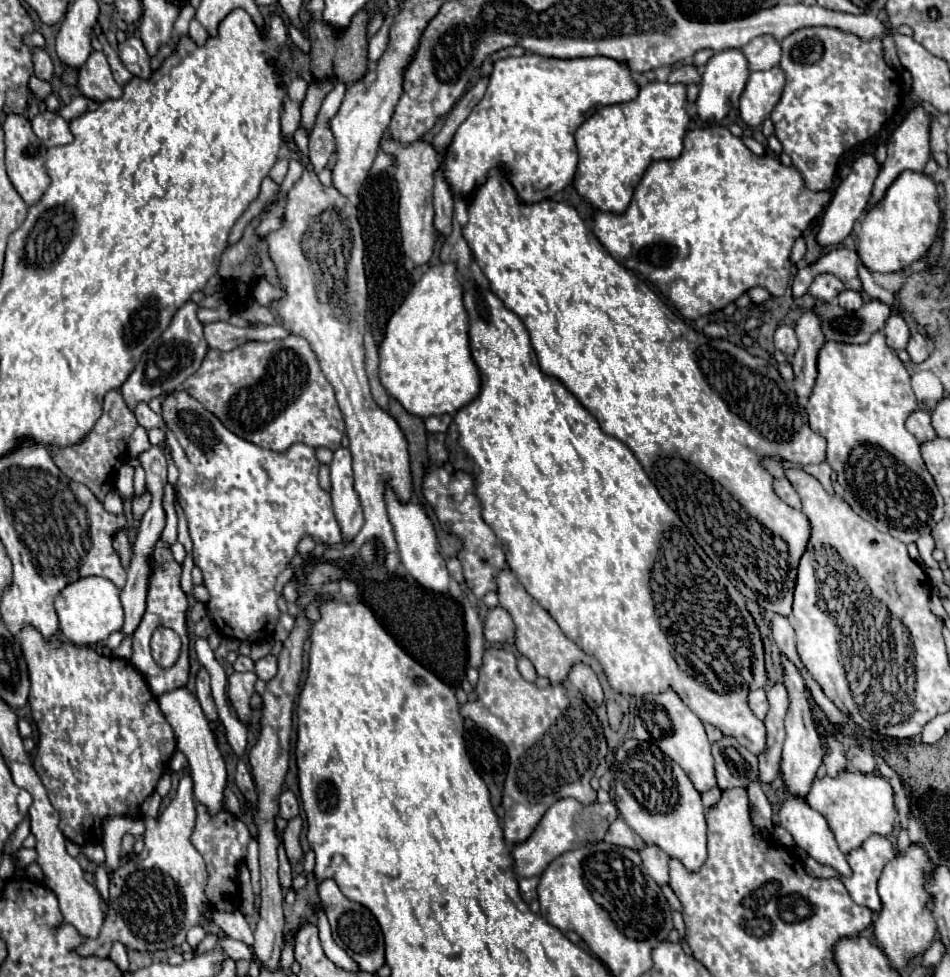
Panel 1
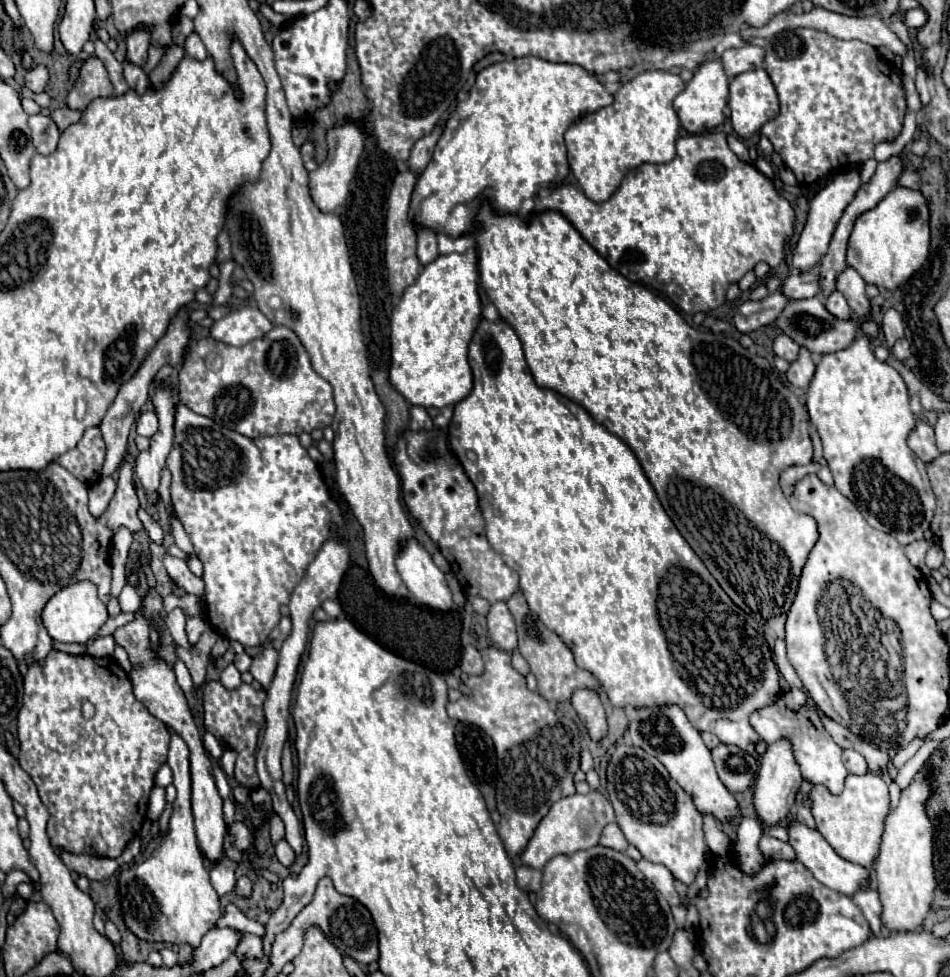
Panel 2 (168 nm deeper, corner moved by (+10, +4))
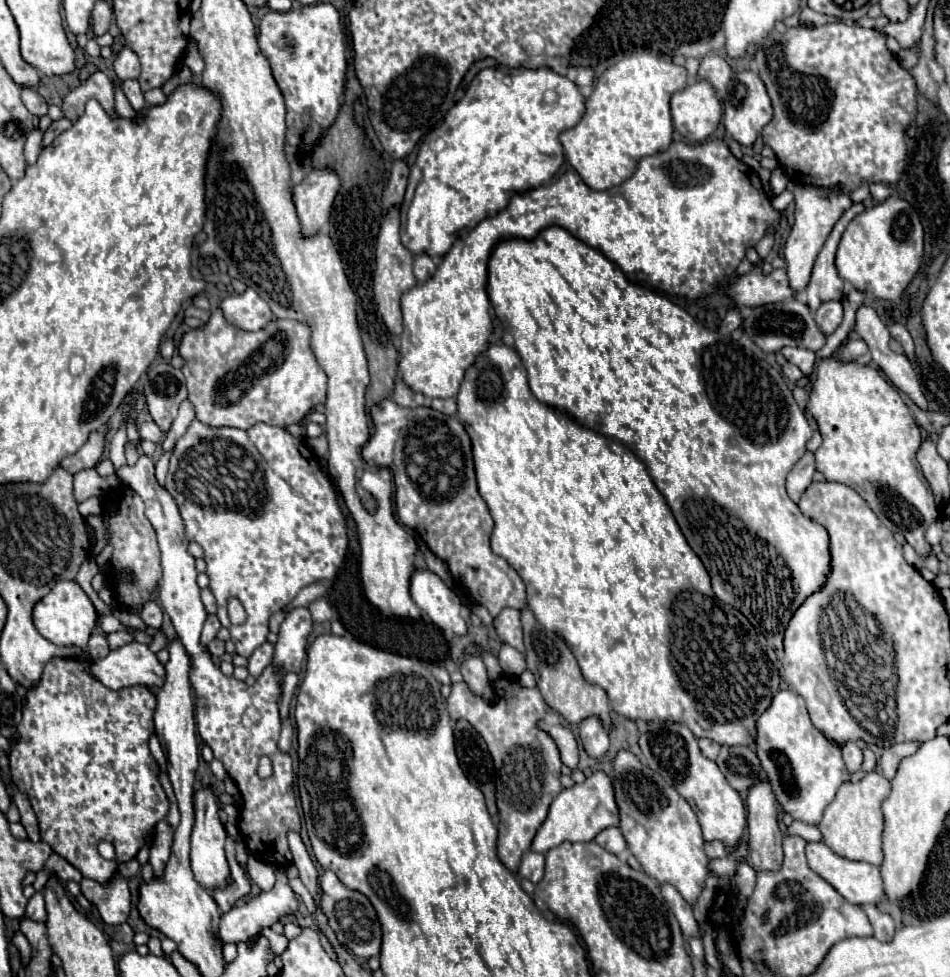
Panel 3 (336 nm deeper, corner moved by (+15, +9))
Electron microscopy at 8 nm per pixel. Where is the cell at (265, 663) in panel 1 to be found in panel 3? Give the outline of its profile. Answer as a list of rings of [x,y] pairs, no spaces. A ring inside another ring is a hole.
[[[265,642],[265,644],[261,644],[253,654],[251,654],[251,658],[249,658],[249,674],[251,676],[255,676],[255,678],[259,678],[261,676],[261,672],[271,664],[271,660],[273,660],[273,646],[269,644],[269,642]]]

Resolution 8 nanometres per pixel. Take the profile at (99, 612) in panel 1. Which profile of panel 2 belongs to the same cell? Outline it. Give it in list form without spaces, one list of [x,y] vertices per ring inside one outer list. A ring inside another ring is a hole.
[[[80,581],[80,583],[74,583],[70,587],[60,589],[46,603],[46,607],[42,611],[42,623],[48,631],[48,635],[60,643],[80,643],[80,645],[88,643],[90,639],[96,637],[98,629],[106,623],[106,619],[108,619],[106,605],[98,599],[96,585],[90,581]]]

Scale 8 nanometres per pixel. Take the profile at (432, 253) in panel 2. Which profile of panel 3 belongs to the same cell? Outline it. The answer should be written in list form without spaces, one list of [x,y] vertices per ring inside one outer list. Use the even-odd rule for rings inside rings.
[[[415,254],[413,256],[413,274],[417,276],[419,282],[427,280],[435,272],[435,268],[437,268],[437,264],[433,262],[431,256],[427,256],[427,254]]]

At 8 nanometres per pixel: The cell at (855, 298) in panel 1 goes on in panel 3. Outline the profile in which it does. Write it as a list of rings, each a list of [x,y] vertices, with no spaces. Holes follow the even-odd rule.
[[[839,300],[823,302],[815,312],[815,320],[825,334],[831,334],[841,324],[841,318],[843,318],[843,304]]]

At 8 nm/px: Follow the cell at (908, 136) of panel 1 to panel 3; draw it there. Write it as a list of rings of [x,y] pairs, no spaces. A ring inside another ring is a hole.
[[[855,202],[849,210],[843,212],[843,216],[839,218],[839,222],[835,224],[835,228],[831,230],[829,238],[825,240],[815,266],[813,266],[813,274],[811,280],[805,288],[805,296],[807,296],[807,304],[809,308],[815,312],[825,300],[841,300],[843,298],[843,278],[839,276],[837,268],[835,268],[835,254],[837,254],[837,246],[841,240],[843,230],[847,228],[847,224],[865,210],[863,202]]]

